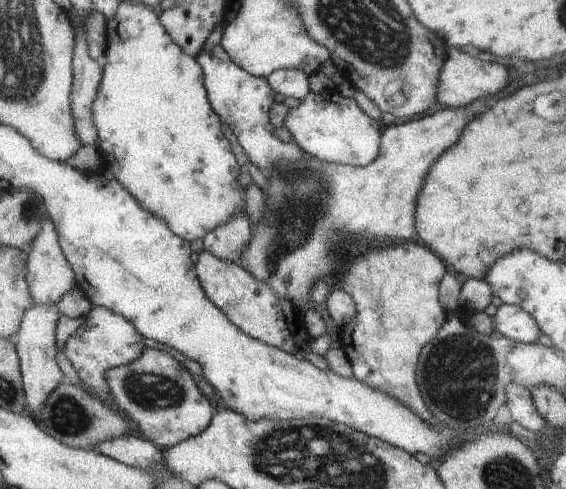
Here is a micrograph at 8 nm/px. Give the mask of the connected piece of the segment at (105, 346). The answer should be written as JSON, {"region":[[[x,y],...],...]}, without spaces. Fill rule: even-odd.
{"region":[[[93,306],[85,315],[84,323],[68,339],[63,352],[72,363],[76,373],[83,381],[83,387],[104,403],[110,403],[112,409],[117,409],[109,387],[107,386],[106,373],[113,367],[132,363],[141,356],[144,345],[138,330],[122,315],[110,311],[104,306]]]}

